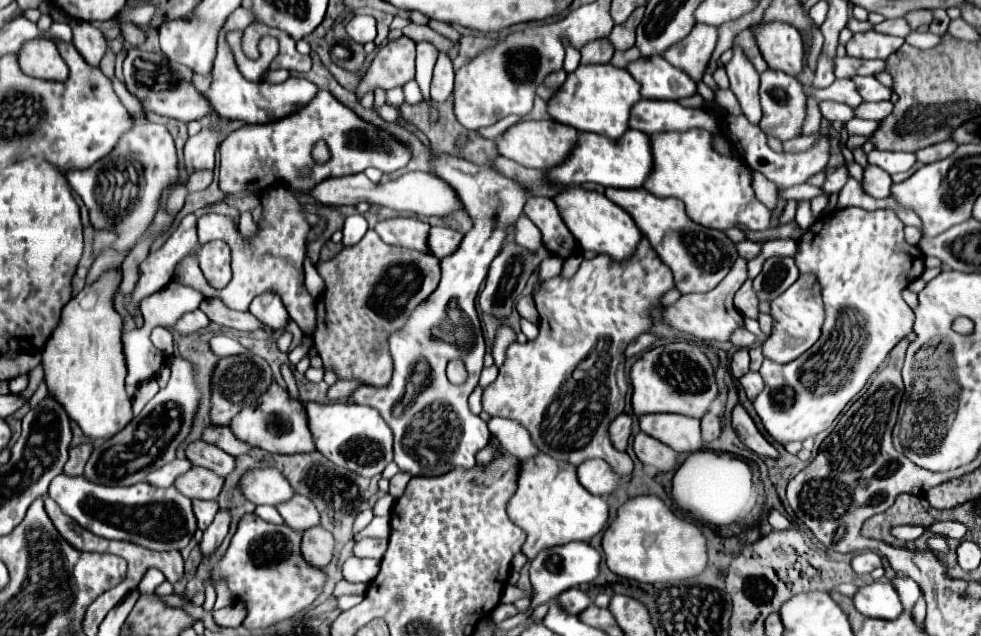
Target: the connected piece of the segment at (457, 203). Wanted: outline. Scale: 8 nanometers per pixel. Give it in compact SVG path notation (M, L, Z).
M363 172L353 176L343 176L343 178L329 178L317 184L309 196L327 206L355 206L359 202L367 202L397 212L411 212L417 216L439 216L439 218L445 218L463 208L463 202L459 200L457 192L443 178L431 172L407 172L397 180L389 180L385 184L381 182L373 184Z

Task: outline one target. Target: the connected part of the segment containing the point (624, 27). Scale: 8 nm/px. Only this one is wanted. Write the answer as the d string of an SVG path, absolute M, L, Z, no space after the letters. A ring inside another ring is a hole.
M637 8L629 16L629 20L625 20L623 24L615 24L615 28L609 34L609 40L613 42L615 50L627 50L635 44L635 30L637 30L641 18L643 18L643 8Z

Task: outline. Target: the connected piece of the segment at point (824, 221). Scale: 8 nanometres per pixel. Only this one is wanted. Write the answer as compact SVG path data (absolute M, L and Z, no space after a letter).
M843 208L843 210L835 210L835 212L831 212L831 214L823 216L823 218L819 218L819 220L799 238L799 242L797 242L797 252L795 252L793 258L795 258L797 268L799 268L801 274L803 274L803 272L815 272L815 274L817 274L819 284L821 284L821 288L823 288L823 302L825 302L827 318L825 318L825 324L823 324L823 334L821 334L819 342L813 344L813 348L809 348L805 354L801 354L797 360L793 360L793 362L789 362L789 364L775 364L775 362L765 360L763 366L761 366L761 370L759 370L759 374L763 376L765 386L763 386L763 390L751 400L751 404L753 404L755 412L759 414L759 418L761 418L763 426L765 426L765 430L769 432L769 436L771 436L773 440L777 440L781 446L785 446L787 442L803 442L805 438L817 436L819 432L823 432L825 428L829 428L831 422L833 422L833 420L839 416L839 412L845 408L845 404L867 384L869 376L881 366L881 362L887 358L887 354L893 350L893 346L895 346L899 340L907 338L907 336L913 332L913 320L915 320L915 316L913 316L913 310L911 310L911 308L907 306L907 302L903 300L901 292L903 292L915 278L919 278L921 272L925 270L925 256L923 256L923 252L921 252L917 246L909 246L909 244L905 242L905 238L903 238L903 222L901 222L901 220L897 218L897 214L891 212L891 210L873 210L873 212L867 212L867 210L863 210L863 208Z

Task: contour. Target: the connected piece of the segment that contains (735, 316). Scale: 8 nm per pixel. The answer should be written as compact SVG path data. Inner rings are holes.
M737 258L735 264L731 266L731 272L709 292L703 294L685 294L681 296L675 304L667 306L663 310L663 320L667 326L691 334L697 340L719 340L719 342L727 342L729 334L737 328L745 328L743 326L743 316L741 312L733 306L733 296L735 292L741 288L741 284L747 280L747 262L743 258Z

